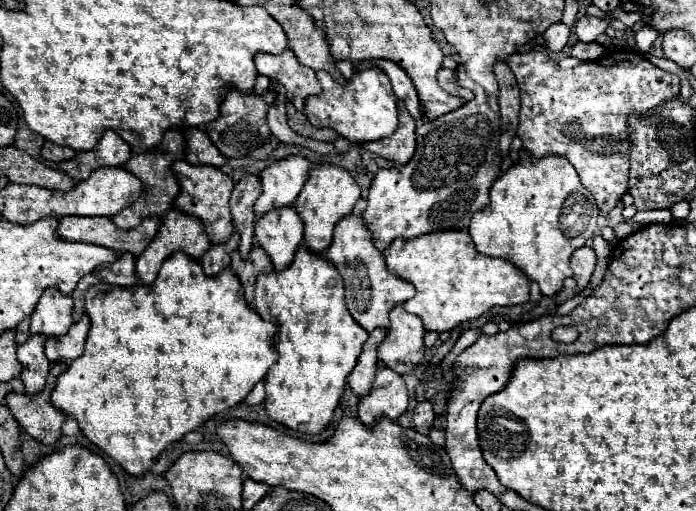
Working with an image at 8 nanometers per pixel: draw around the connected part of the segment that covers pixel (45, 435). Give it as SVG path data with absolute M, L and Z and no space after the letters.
M56 362L50 372L50 380L46 382L44 390L38 394L8 394L6 406L10 408L12 416L34 440L40 444L54 444L60 438L60 428L64 424L64 414L50 404L50 394L54 390L56 378L64 372L66 364Z

